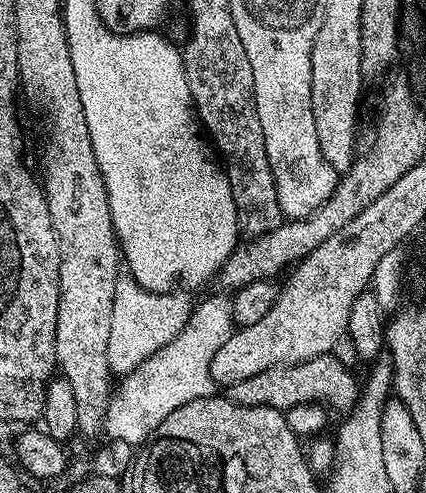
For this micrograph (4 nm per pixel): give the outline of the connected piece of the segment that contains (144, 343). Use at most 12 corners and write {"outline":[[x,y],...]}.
{"outline":[[119,274],[108,365],[121,377],[184,329],[178,293]]}

